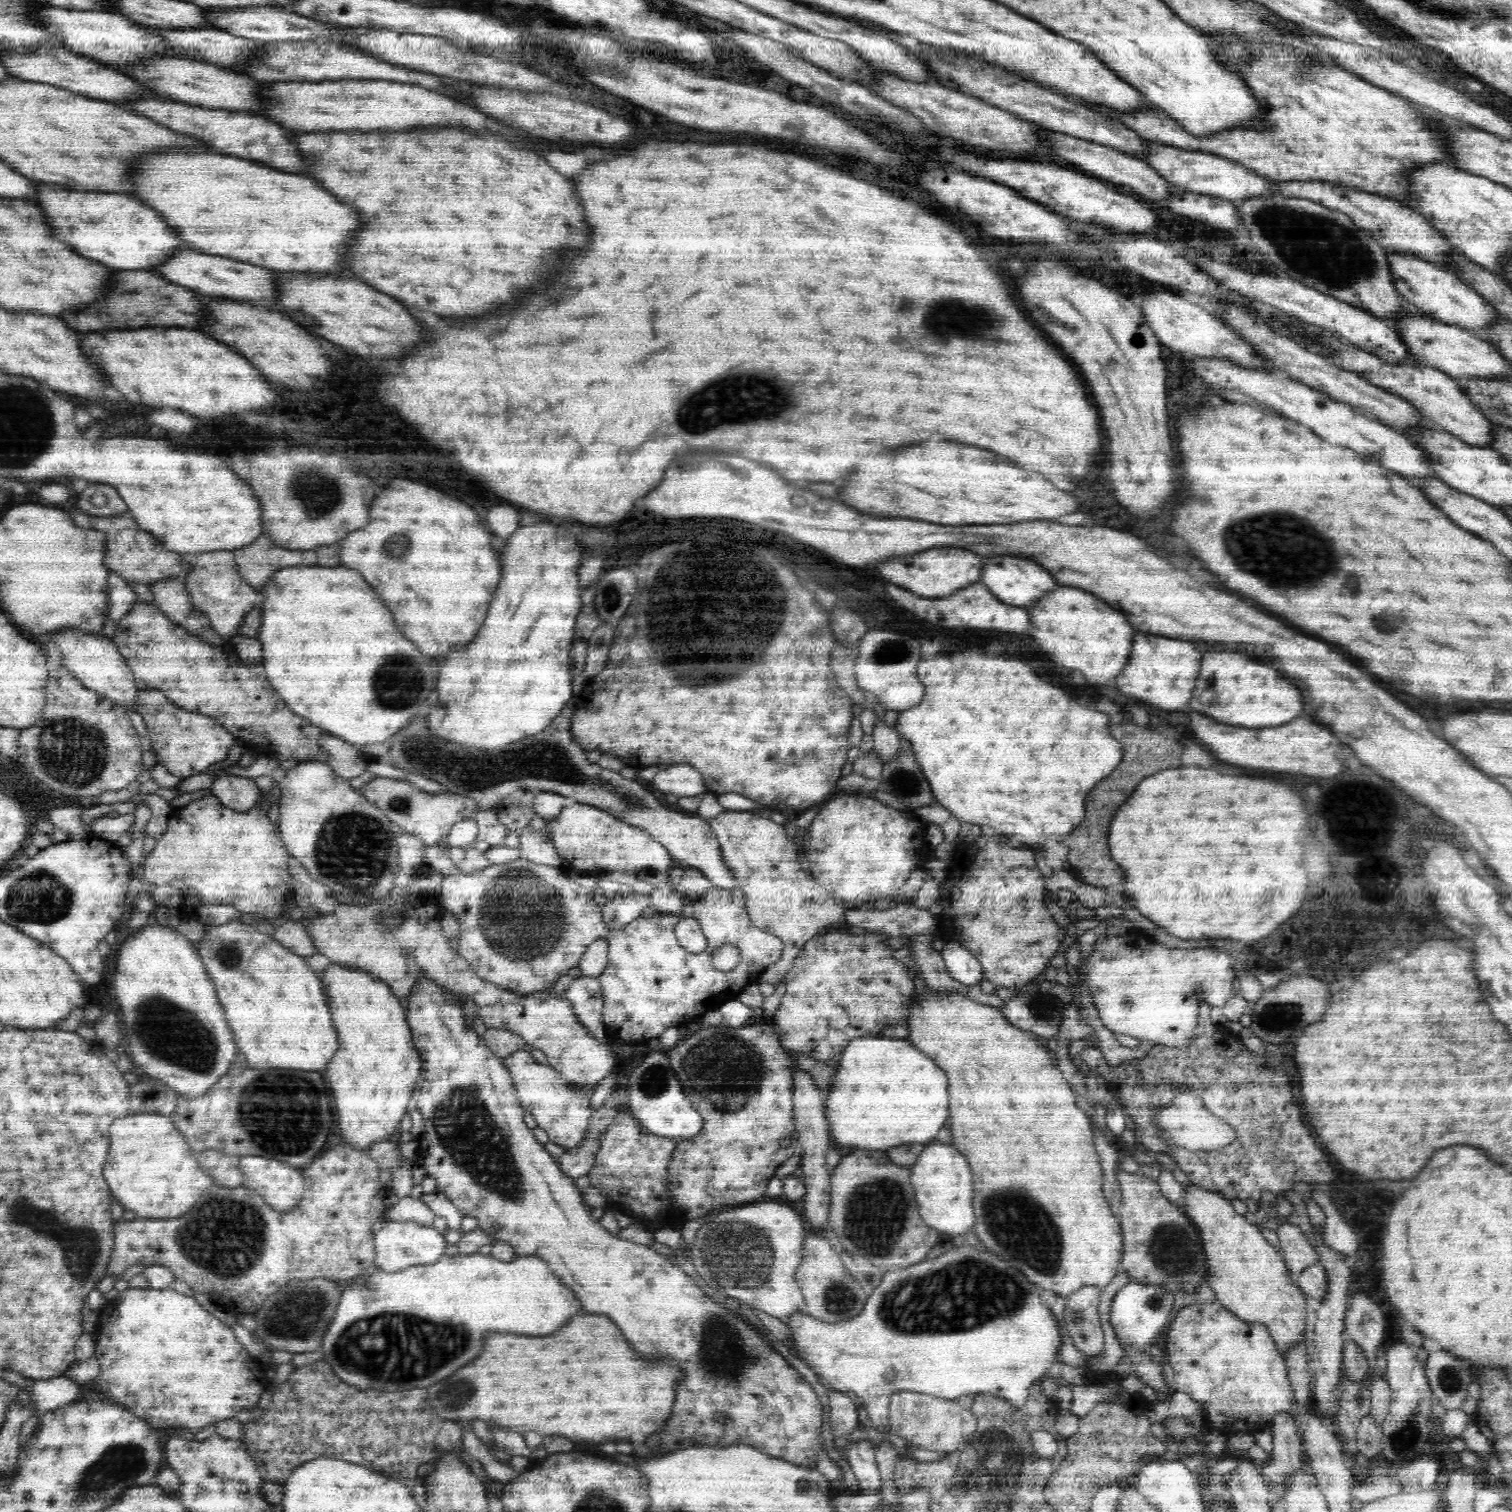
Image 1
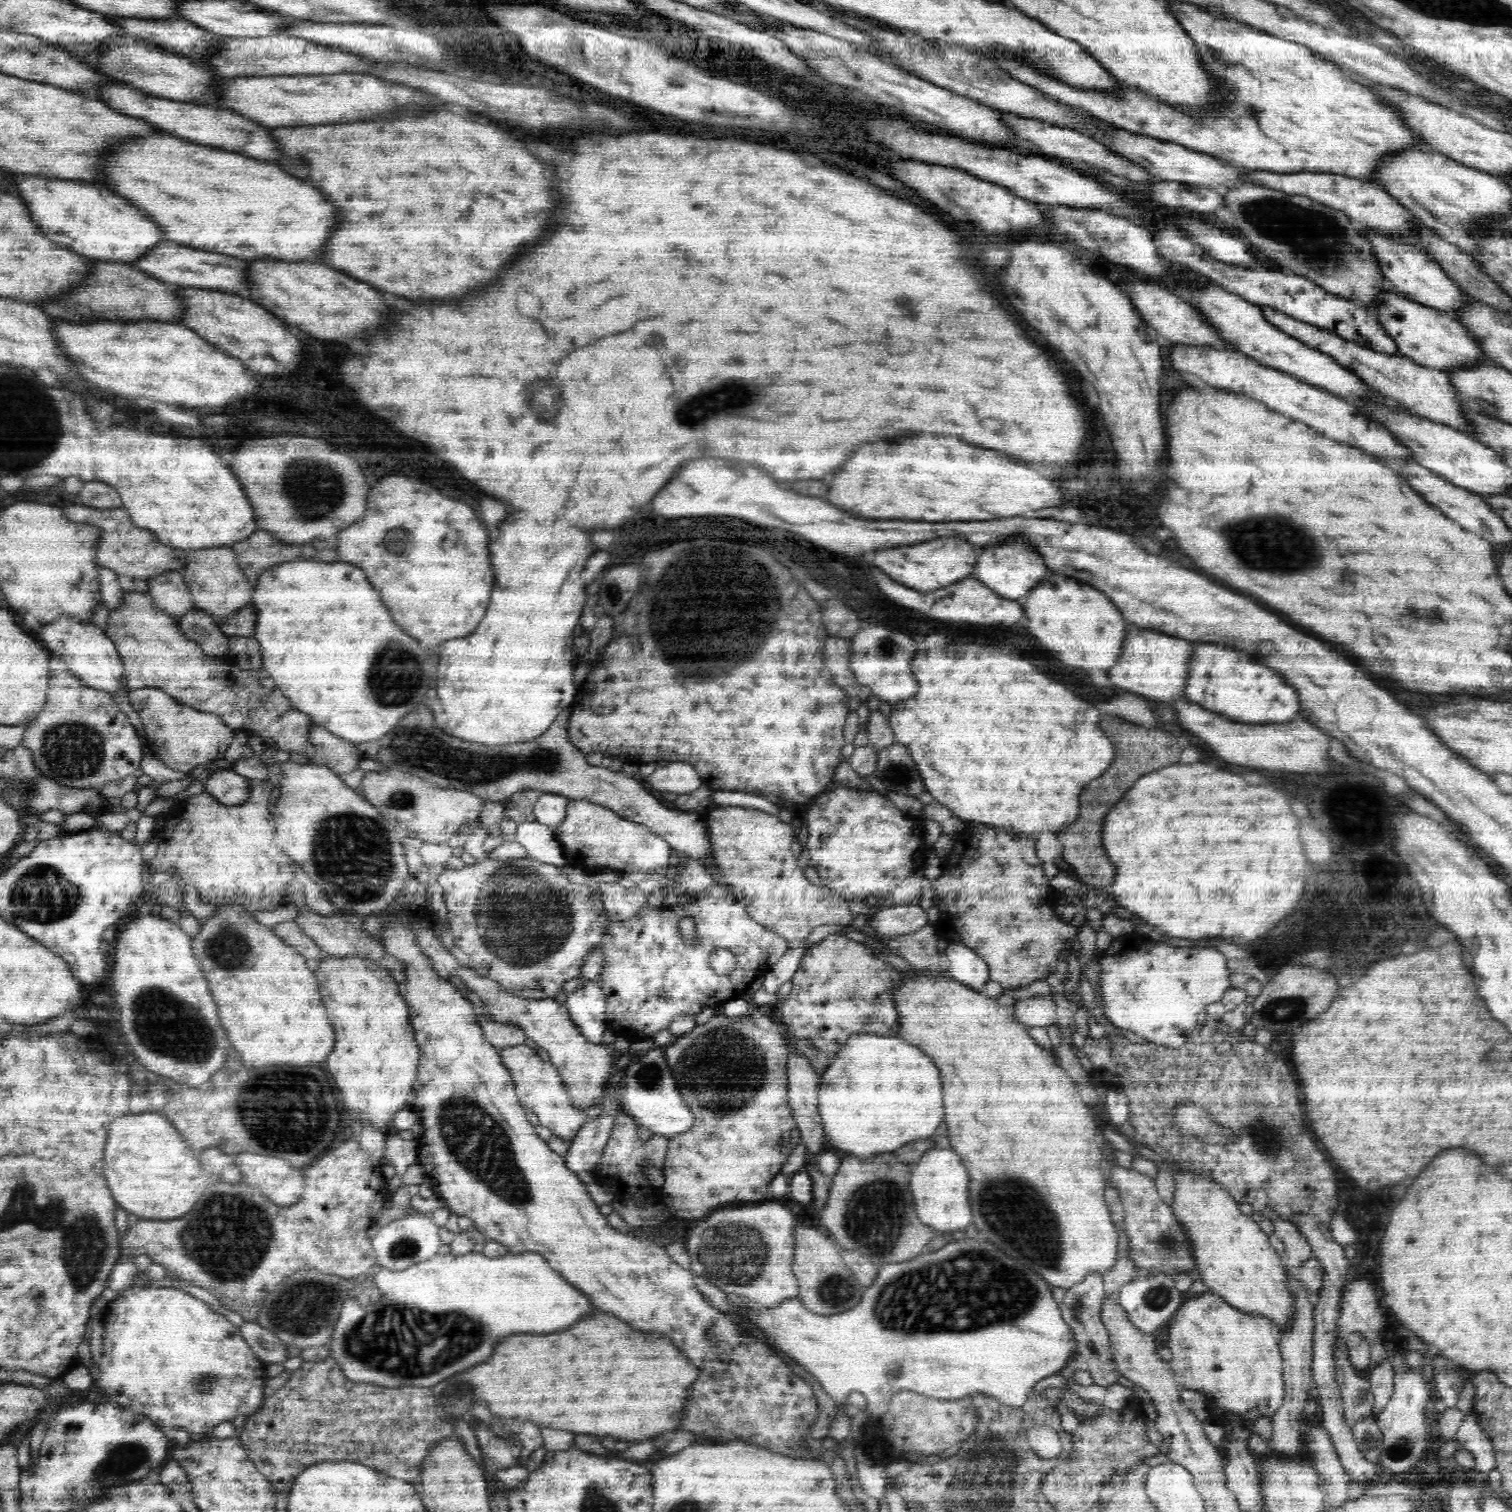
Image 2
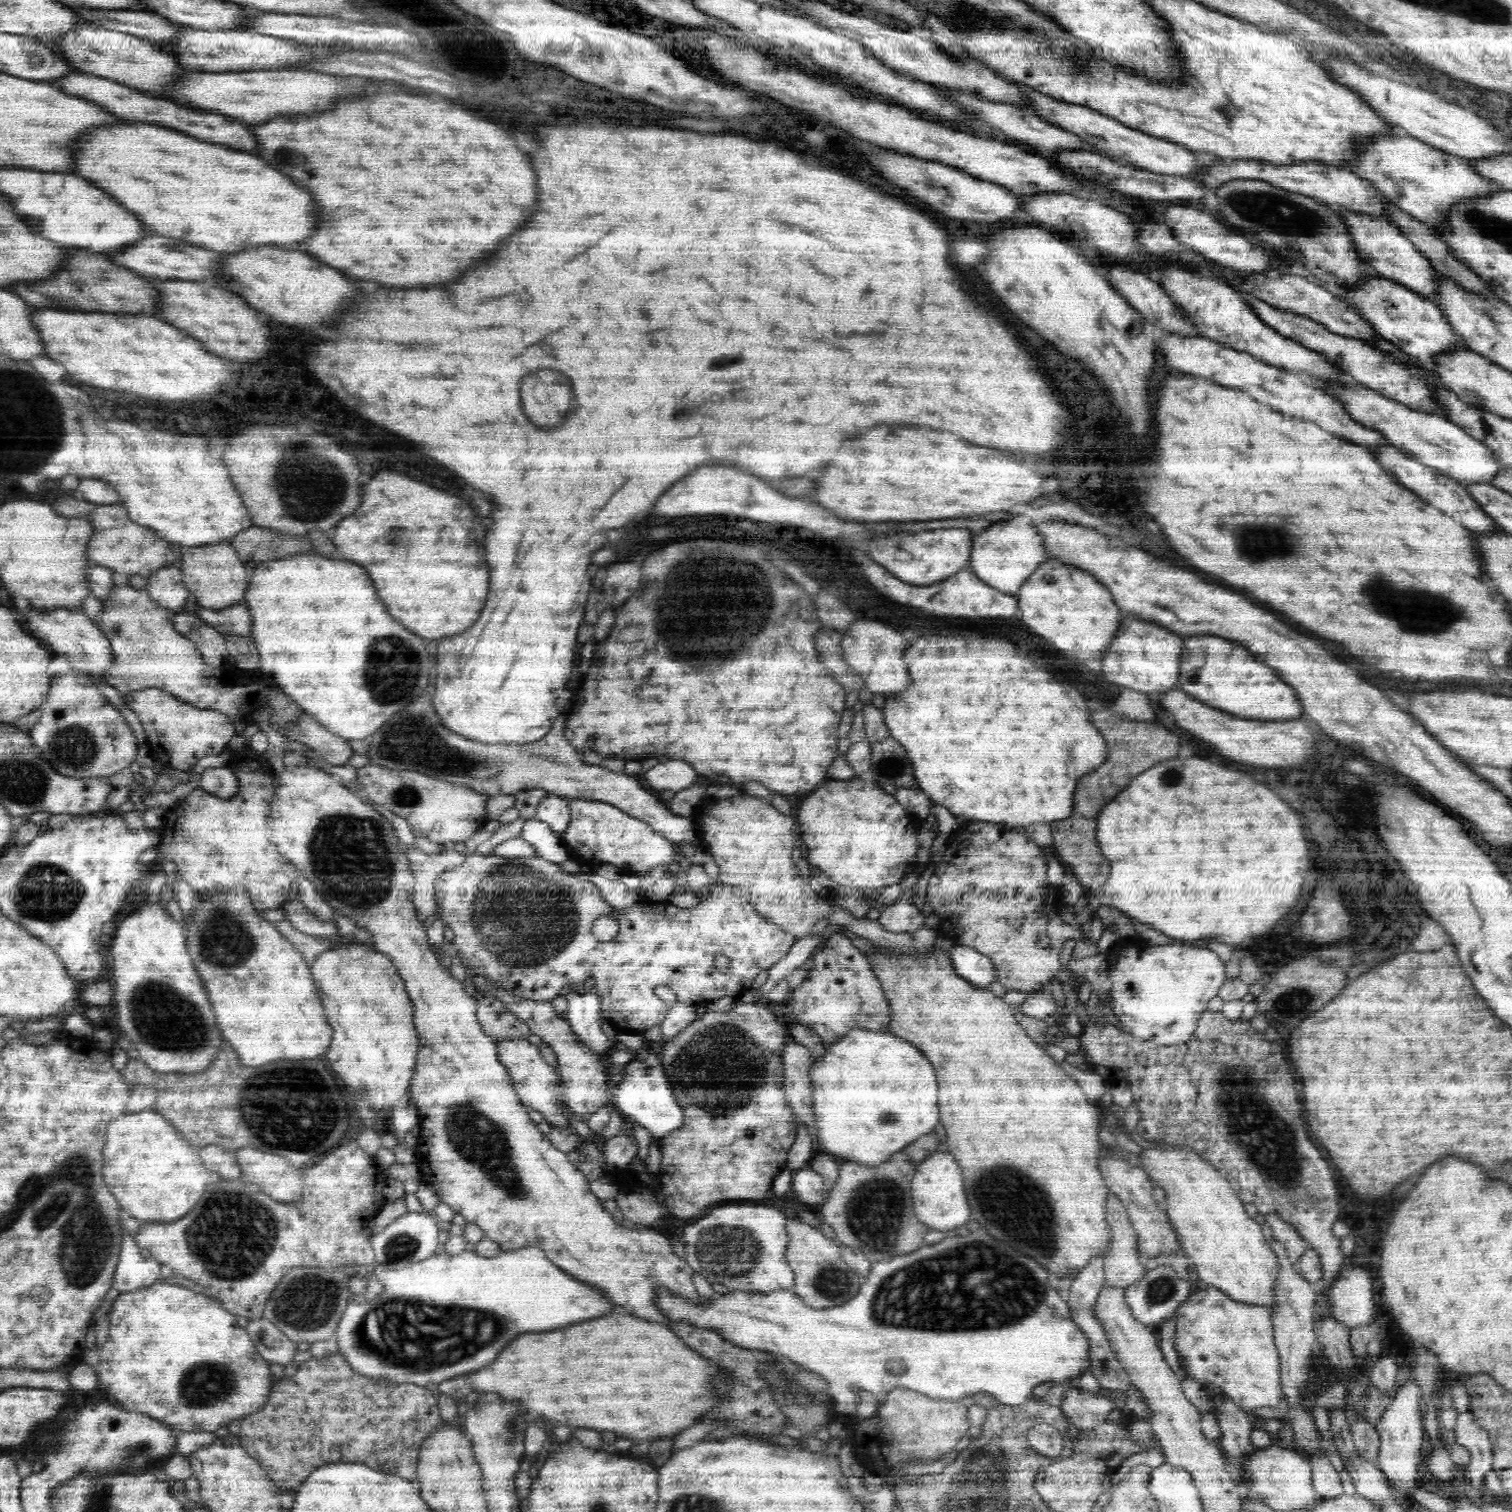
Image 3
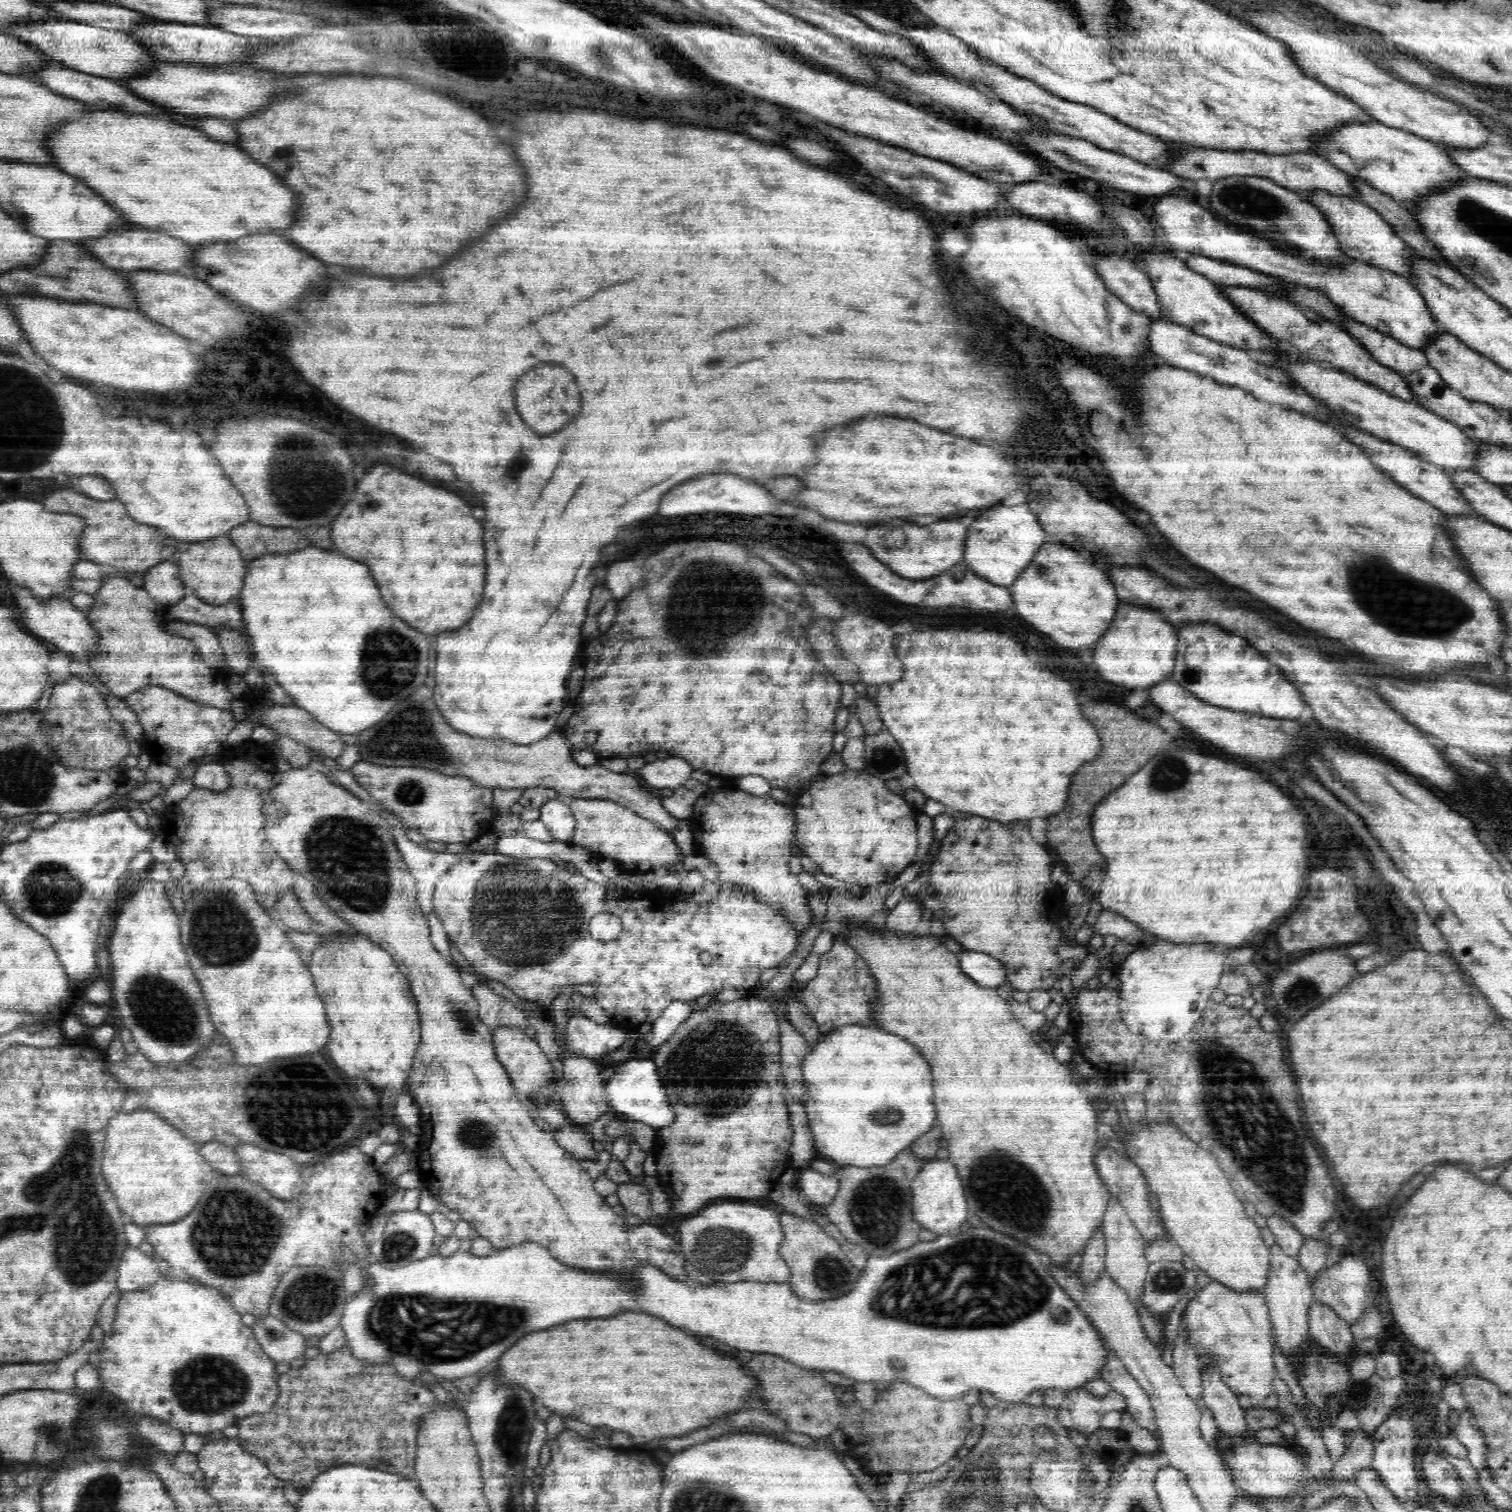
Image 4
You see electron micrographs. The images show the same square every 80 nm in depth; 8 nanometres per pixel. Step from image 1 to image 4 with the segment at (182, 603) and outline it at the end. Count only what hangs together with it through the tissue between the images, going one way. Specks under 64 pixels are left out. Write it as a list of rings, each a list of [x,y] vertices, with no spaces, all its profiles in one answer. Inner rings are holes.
[[[166,560],[156,564],[144,574],[144,585],[149,595],[165,606],[178,604],[184,598],[185,585],[180,578],[176,560]]]

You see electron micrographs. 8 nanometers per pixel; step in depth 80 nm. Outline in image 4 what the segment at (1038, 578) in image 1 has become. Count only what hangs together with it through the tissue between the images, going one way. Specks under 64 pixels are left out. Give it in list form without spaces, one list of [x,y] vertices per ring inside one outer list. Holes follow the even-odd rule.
[[[1028,504],[1022,506],[994,506],[988,514],[976,518],[976,522],[968,530],[968,538],[964,544],[964,562],[976,576],[990,581],[992,584],[1010,588],[1018,577],[1030,566],[1034,556],[1042,544],[1050,538],[1038,518],[1030,512]]]

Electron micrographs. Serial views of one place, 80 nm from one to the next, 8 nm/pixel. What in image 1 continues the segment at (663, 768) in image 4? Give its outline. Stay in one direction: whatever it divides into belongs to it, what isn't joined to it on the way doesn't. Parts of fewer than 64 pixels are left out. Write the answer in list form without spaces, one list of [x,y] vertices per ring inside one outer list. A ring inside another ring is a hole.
[[[678,764],[670,766],[668,770],[660,770],[651,782],[656,790],[662,790],[666,796],[696,796],[706,790],[702,774],[688,764]]]

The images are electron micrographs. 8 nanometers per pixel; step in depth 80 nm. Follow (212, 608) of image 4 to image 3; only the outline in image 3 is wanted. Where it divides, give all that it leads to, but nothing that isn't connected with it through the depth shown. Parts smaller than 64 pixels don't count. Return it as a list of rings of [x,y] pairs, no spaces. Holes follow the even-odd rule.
[[[190,598],[186,602],[186,606],[184,606],[184,611],[190,611],[190,613],[198,615],[204,622],[213,626],[223,635],[251,636],[252,617],[250,617],[250,609],[248,609],[244,602],[228,606],[224,610],[212,610],[197,606],[195,598]]]

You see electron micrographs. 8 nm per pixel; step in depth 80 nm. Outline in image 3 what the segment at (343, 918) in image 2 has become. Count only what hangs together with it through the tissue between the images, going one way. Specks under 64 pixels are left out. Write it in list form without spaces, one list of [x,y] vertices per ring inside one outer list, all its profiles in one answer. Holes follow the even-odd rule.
[[[299,899],[286,900],[282,908],[284,908],[285,920],[290,922],[299,932],[318,938],[329,938],[333,948],[365,942],[366,937],[362,934],[352,936],[352,938],[338,937],[338,923],[319,920]]]

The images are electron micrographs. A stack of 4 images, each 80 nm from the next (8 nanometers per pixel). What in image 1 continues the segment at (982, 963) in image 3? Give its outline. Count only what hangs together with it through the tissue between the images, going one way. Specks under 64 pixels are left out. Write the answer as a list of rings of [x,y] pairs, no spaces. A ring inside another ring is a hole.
[[[953,938],[945,940],[941,956],[944,965],[946,965],[946,971],[954,980],[965,985],[974,986],[984,979],[980,961],[957,940]]]

